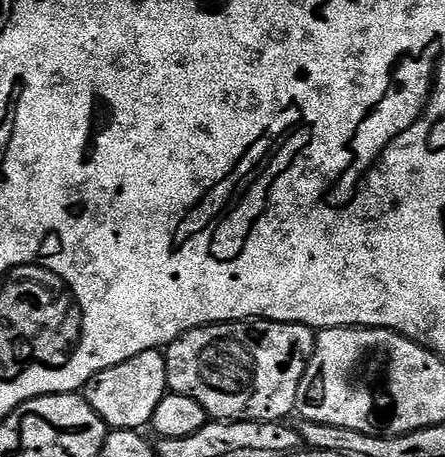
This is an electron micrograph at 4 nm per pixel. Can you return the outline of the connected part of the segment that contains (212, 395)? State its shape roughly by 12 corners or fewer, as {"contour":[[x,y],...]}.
{"contour":[[218,322],[164,351],[167,387],[219,422],[297,409],[315,330]]}

